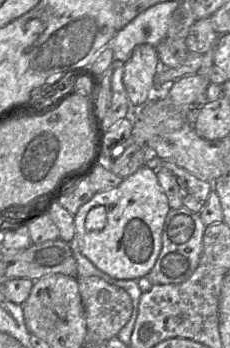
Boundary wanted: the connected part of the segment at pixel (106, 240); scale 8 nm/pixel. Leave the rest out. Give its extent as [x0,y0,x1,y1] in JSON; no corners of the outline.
[71,165,170,279]

